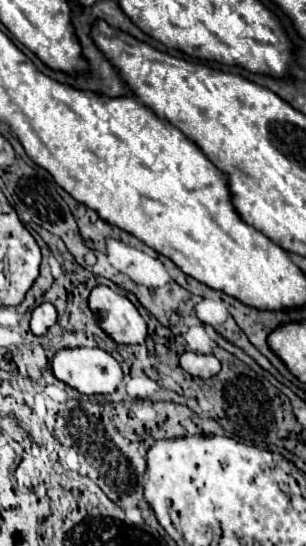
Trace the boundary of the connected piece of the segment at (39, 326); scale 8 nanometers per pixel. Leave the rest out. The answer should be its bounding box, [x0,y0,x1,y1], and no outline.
[31,302,57,336]

